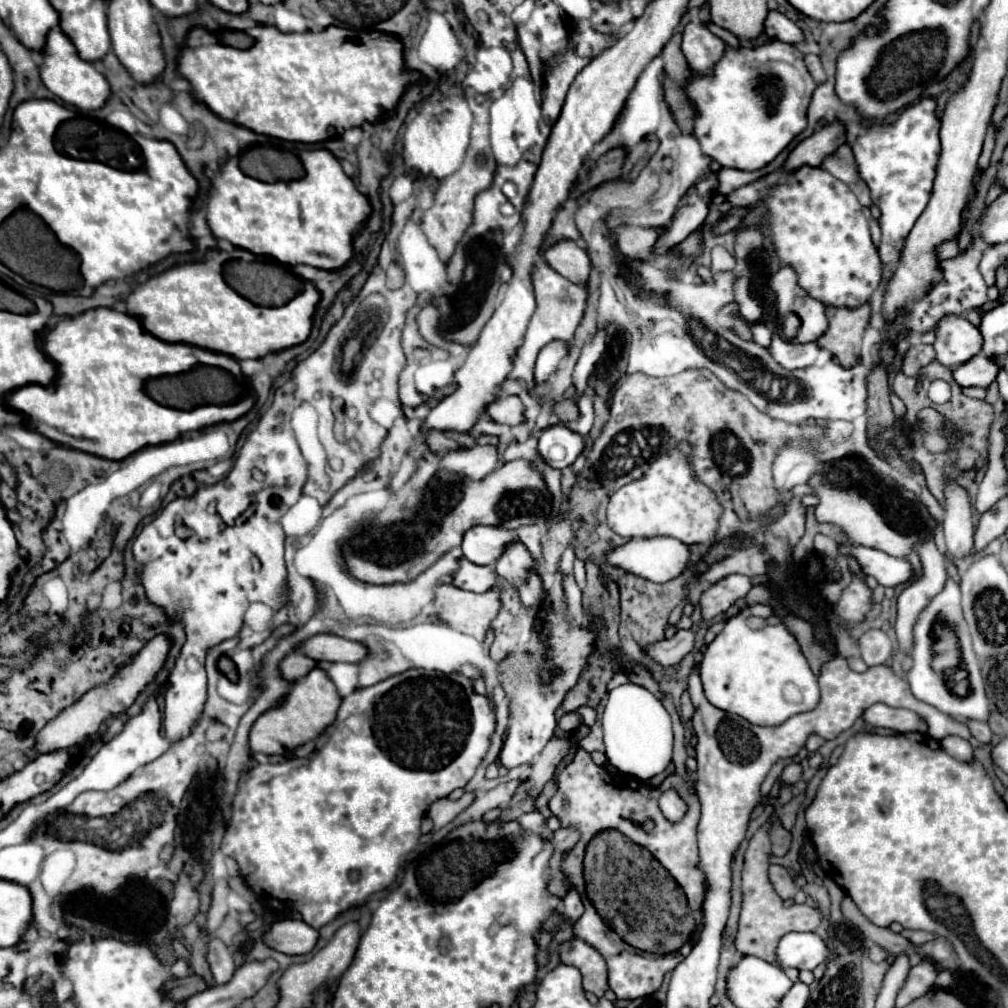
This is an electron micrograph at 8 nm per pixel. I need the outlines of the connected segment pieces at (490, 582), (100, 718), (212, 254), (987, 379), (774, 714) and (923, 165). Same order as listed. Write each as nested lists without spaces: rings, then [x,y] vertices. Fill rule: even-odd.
[[[462,558],[460,568],[454,574],[454,584],[462,590],[482,594],[482,592],[488,592],[490,588],[494,588],[498,584],[498,576],[488,566],[478,566],[478,564]]]
[[[166,634],[154,636],[140,650],[140,654],[132,660],[132,664],[124,666],[124,670],[120,670],[120,674],[116,674],[116,678],[112,678],[112,682],[108,682],[108,686],[96,686],[96,690],[90,690],[88,694],[84,694],[84,698],[80,698],[80,702],[68,706],[68,710],[62,710],[38,734],[38,742],[36,742],[38,754],[46,754],[46,752],[52,752],[52,750],[62,750],[62,748],[68,748],[68,746],[76,746],[76,744],[82,744],[88,738],[96,736],[106,718],[116,716],[116,714],[124,712],[128,706],[132,706],[136,696],[156,678],[156,674],[162,670],[166,658],[168,658],[170,646],[172,646],[170,636],[166,636]]]
[[[241,248],[235,253],[210,250],[204,262],[180,264],[150,278],[126,298],[128,314],[138,316],[146,330],[164,342],[200,346],[212,352],[228,354],[236,360],[262,358],[266,354],[302,344],[310,336],[312,316],[320,302],[320,292],[316,286],[308,282],[306,290],[284,306],[256,306],[236,294],[236,290],[232,290],[222,276],[222,268],[228,260],[258,259],[255,254]]]
[[[978,354],[972,360],[968,360],[966,364],[954,368],[952,372],[954,372],[954,380],[960,386],[982,386],[982,388],[986,388],[996,380],[1000,368],[992,358]]]
[[[754,604],[746,610],[740,610],[724,624],[724,630],[714,638],[714,642],[706,646],[704,658],[700,662],[700,678],[708,702],[724,712],[742,716],[754,726],[780,726],[794,714],[814,710],[820,702],[818,680],[810,670],[798,640],[786,628],[784,620],[780,620],[776,626],[768,624],[760,630],[752,630],[746,624],[748,616],[770,618],[774,616],[774,610],[764,604]],[[786,684],[794,684],[802,690],[800,704],[788,702],[784,698]]]
[[[926,96],[906,106],[894,122],[872,124],[852,144],[856,162],[860,166],[860,176],[870,188],[872,202],[880,208],[878,224],[882,230],[882,238],[878,252],[884,264],[898,264],[904,240],[930,200],[936,164],[940,158],[938,132],[940,116],[936,114],[936,100],[932,96]]]

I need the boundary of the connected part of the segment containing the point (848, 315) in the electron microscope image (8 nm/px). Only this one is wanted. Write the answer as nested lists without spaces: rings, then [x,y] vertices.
[[[862,304],[860,308],[826,308],[828,330],[816,340],[820,348],[832,352],[844,368],[854,366],[860,360],[860,346],[864,330],[870,322],[870,306]]]

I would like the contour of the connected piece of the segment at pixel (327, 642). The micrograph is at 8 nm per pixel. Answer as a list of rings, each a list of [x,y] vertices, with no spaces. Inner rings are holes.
[[[318,634],[306,640],[300,646],[300,652],[314,660],[328,662],[362,662],[368,656],[368,648],[360,642],[336,636],[336,634]]]

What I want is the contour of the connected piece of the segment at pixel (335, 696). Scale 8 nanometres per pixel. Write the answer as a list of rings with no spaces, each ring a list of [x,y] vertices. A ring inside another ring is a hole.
[[[314,668],[306,678],[296,680],[286,696],[286,700],[268,712],[264,712],[254,728],[250,730],[250,748],[252,752],[262,754],[286,754],[302,744],[316,740],[336,718],[336,712],[342,704],[342,696],[338,694],[334,682],[322,668]],[[314,726],[314,734],[312,734]]]

